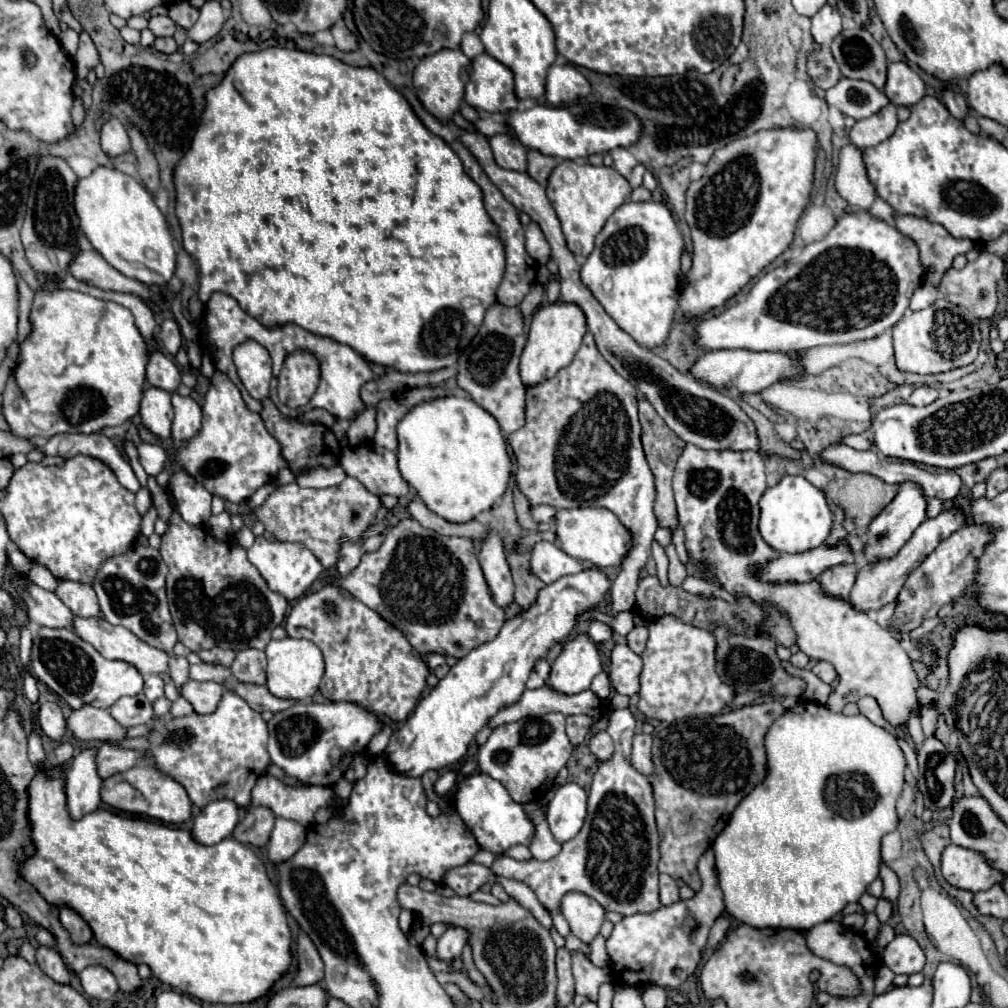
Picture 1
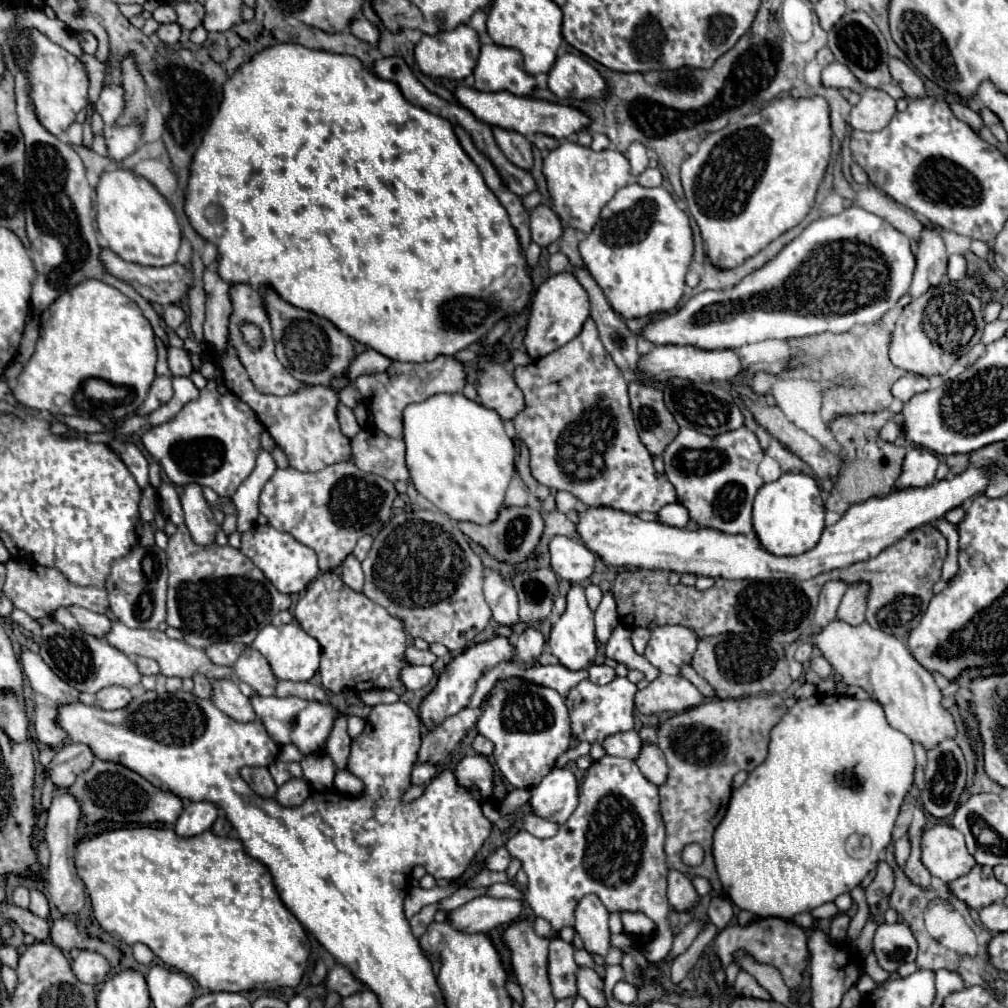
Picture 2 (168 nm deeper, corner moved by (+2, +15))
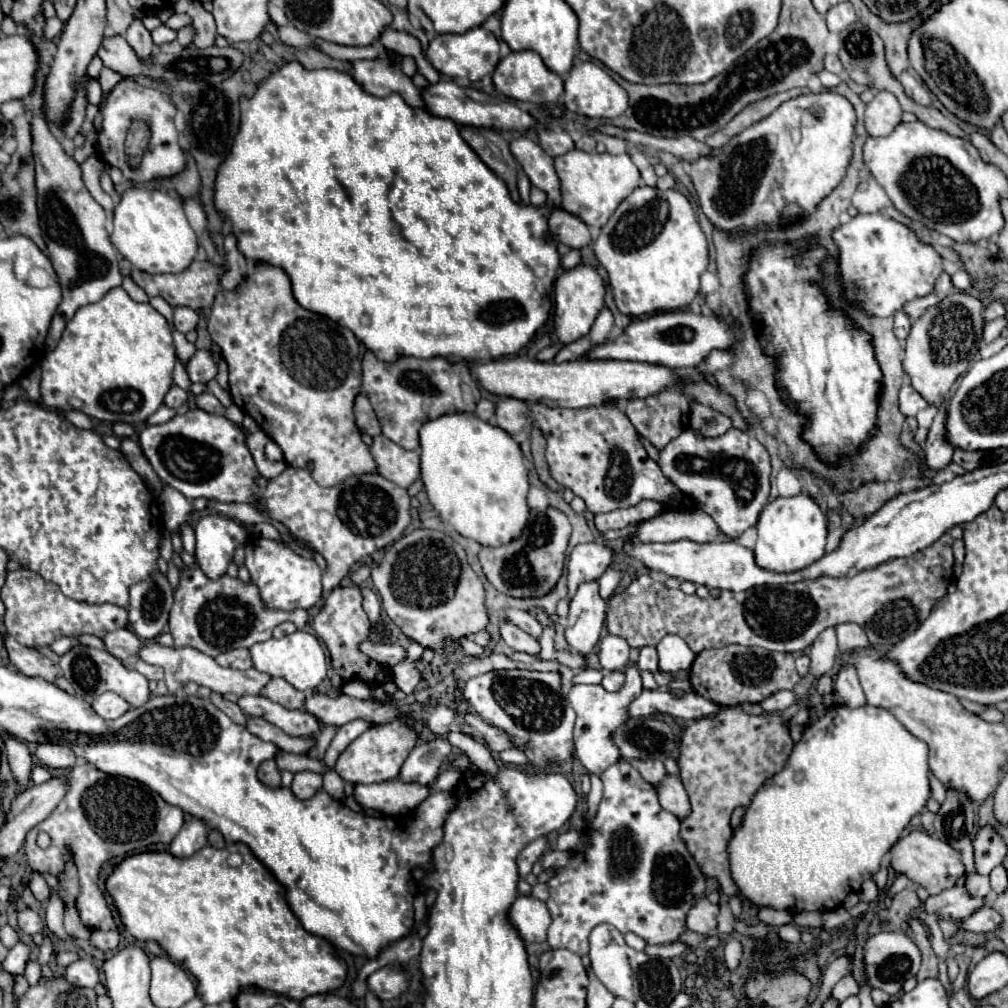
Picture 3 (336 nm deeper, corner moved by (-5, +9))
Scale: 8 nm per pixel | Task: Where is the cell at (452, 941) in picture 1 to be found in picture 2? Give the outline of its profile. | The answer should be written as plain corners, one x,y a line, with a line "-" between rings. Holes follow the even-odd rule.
477,897
459,909
447,913
447,921
453,929
463,933
485,933
499,925
507,925
521,915
521,903
515,899

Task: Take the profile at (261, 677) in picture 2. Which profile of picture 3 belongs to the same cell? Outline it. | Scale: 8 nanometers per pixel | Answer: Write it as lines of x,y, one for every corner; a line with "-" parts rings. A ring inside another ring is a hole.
272,679
268,683
268,687
264,687
262,691
264,697
280,703
286,709
304,709
304,699
306,695
298,689
294,689
288,681
284,679

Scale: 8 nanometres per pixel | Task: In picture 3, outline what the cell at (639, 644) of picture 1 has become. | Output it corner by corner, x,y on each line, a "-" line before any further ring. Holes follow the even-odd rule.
644,647
640,649
640,659
638,659
638,667
640,671
650,671
650,673
658,673
658,655
654,647

